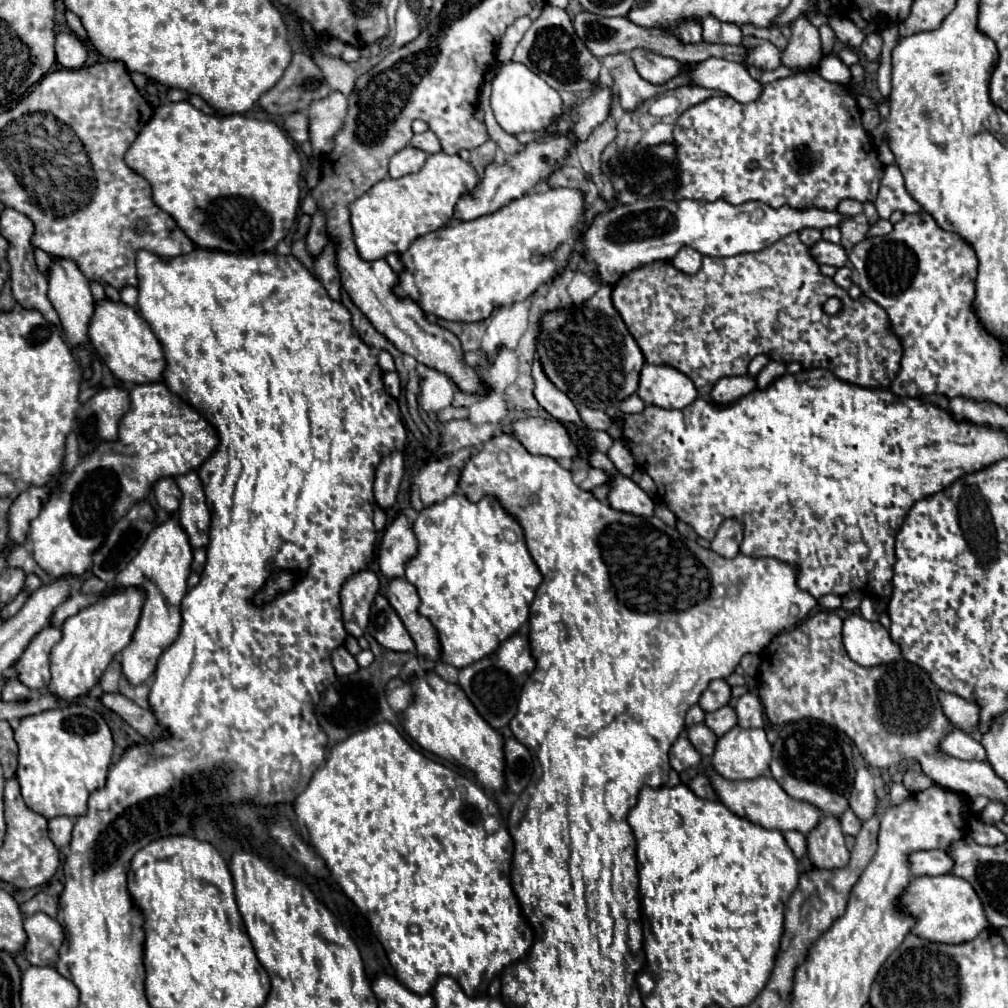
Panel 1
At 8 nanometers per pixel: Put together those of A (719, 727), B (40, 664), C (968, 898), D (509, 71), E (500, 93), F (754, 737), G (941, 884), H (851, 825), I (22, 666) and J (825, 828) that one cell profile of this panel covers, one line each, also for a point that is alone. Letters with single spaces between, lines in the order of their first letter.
A
B I
C G
D E
F
H
J

